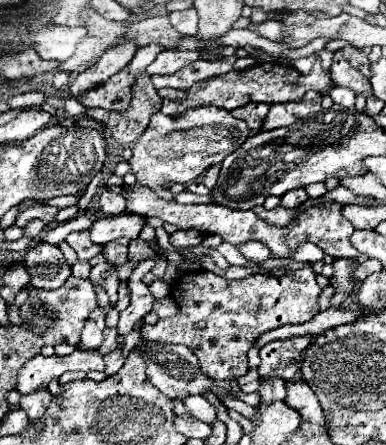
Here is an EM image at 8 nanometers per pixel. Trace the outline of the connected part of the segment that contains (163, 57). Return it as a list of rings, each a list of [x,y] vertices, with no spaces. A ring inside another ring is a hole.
[[[168,49],[168,51],[162,51],[154,63],[148,65],[146,73],[148,75],[154,75],[154,73],[160,73],[160,75],[166,75],[166,73],[176,73],[178,69],[182,69],[184,65],[190,65],[192,61],[198,59],[198,51],[178,51],[178,49]]]

